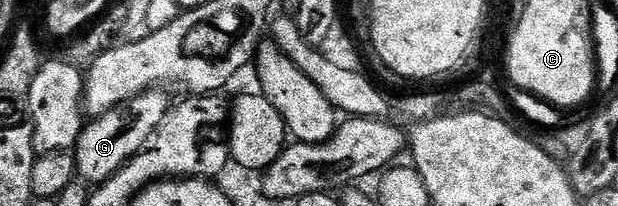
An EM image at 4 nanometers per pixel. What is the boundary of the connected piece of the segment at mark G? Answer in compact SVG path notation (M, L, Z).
M167 93L140 94L131 102L117 106L111 113L89 121L80 133L80 140L74 151L77 175L89 184L103 184L136 158L153 141L154 135L170 115L168 98L164 94Z

